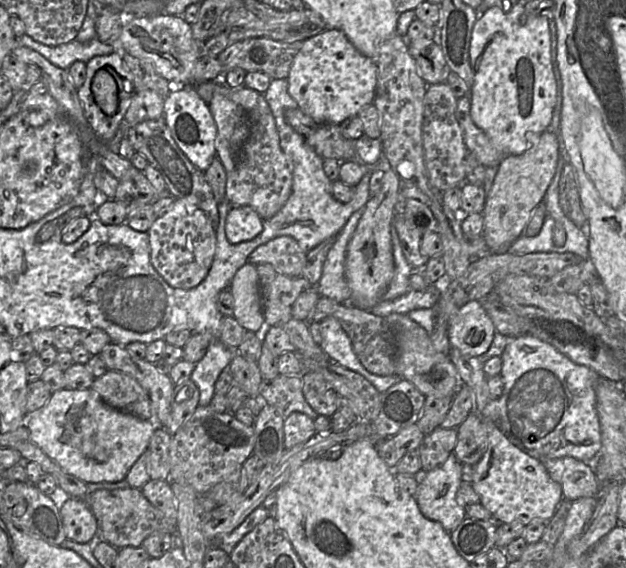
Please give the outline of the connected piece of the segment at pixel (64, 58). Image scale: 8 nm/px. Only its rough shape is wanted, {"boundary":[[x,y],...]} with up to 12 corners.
{"boundary":[[27,34],[19,43],[52,64],[68,70],[76,61],[114,52],[96,37],[57,46],[42,44]]}

